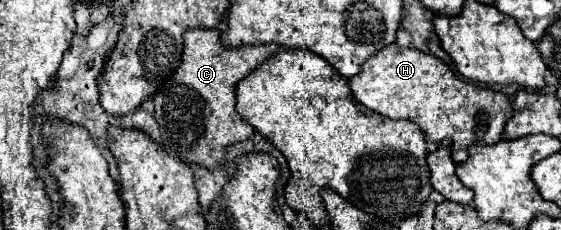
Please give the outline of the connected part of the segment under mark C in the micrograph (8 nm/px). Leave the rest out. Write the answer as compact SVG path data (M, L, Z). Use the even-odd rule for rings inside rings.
M190 29L184 33L184 55L182 65L178 71L164 83L164 87L154 95L154 119L160 125L162 133L162 147L178 155L184 163L196 163L200 167L206 167L210 171L220 169L226 163L226 147L234 145L238 141L246 141L254 135L254 129L236 113L236 83L248 77L254 69L258 69L264 59L274 57L280 51L278 45L256 45L256 47L242 47L236 51L228 51L220 43L220 31L218 29Z

